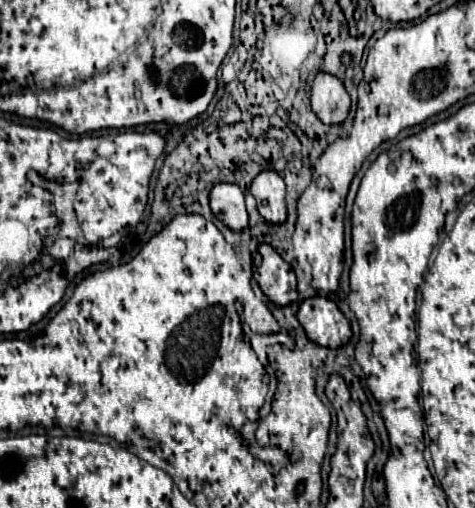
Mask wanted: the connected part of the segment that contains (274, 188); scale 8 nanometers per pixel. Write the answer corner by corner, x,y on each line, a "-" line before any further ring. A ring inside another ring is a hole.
263,171
251,183
251,195
257,201
259,215
273,225
281,225
287,219
285,207
285,183
277,171

